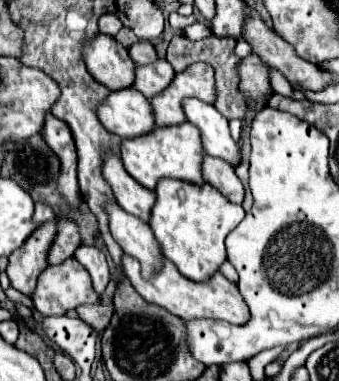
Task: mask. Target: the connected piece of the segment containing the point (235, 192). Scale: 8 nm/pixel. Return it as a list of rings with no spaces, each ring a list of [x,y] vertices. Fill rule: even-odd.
[[[204,154],[204,158],[202,158],[202,176],[204,176],[204,182],[212,184],[214,188],[220,188],[220,192],[226,194],[226,198],[230,202],[242,204],[244,188],[242,188],[242,182],[236,176],[234,166],[230,162]]]

